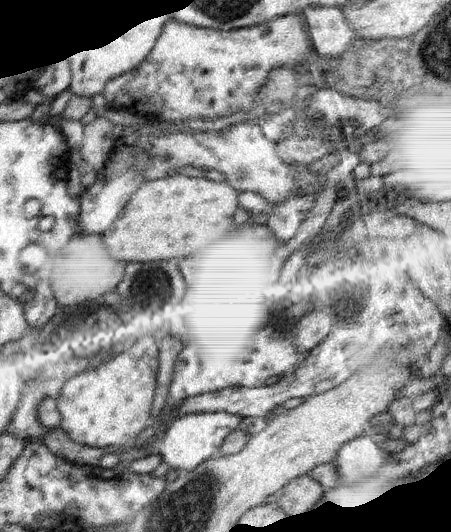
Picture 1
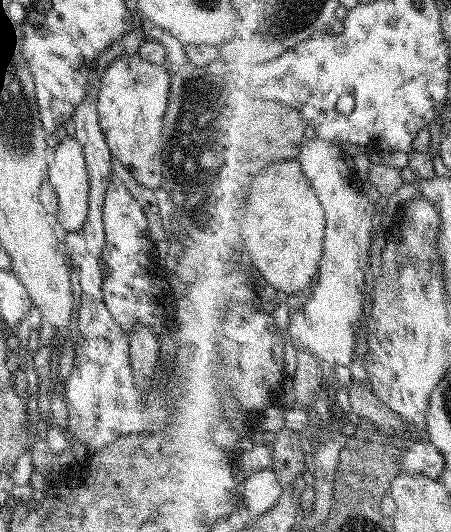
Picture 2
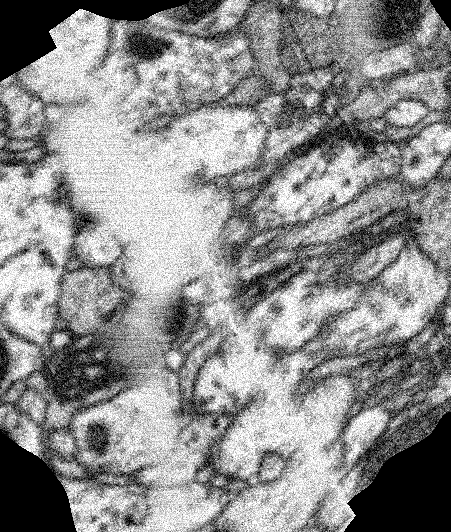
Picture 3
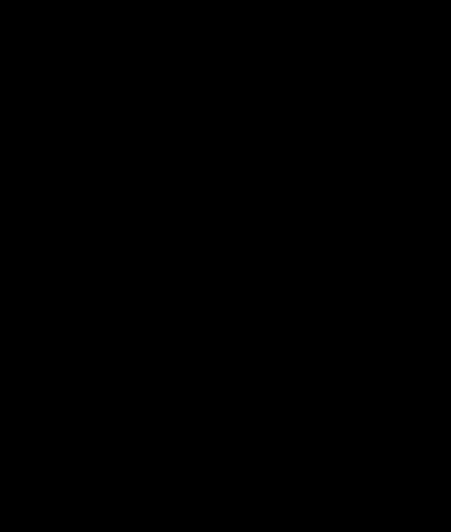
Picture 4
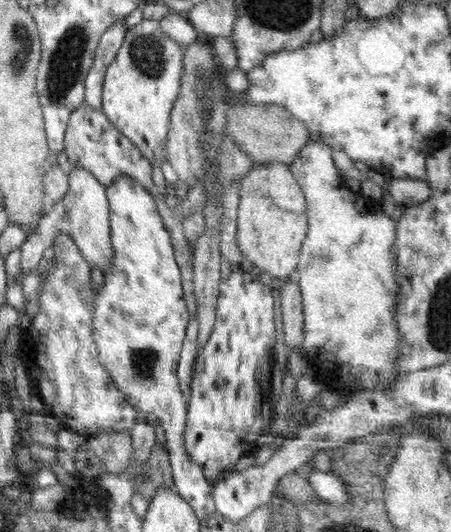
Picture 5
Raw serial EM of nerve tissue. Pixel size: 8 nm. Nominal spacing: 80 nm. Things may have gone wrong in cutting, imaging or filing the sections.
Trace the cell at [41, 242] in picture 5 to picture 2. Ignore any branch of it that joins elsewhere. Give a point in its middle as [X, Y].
[70, 177]

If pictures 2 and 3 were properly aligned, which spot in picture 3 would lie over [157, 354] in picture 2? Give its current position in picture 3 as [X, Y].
[338, 262]

